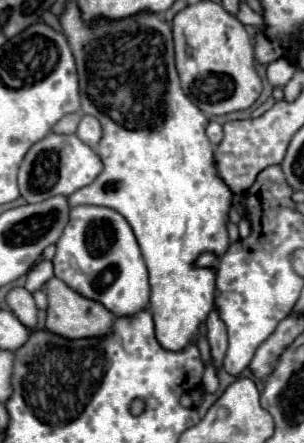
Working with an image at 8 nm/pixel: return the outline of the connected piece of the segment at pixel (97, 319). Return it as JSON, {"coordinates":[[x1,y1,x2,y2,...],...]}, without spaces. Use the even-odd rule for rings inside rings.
{"coordinates":[[51,278,45,284,45,294,49,300,49,308,47,308,47,330,49,332,53,332,57,336,65,336,67,340,109,336,115,316,111,312,107,312,99,302,93,302,93,300,79,296,77,292,67,288,59,278]]}

